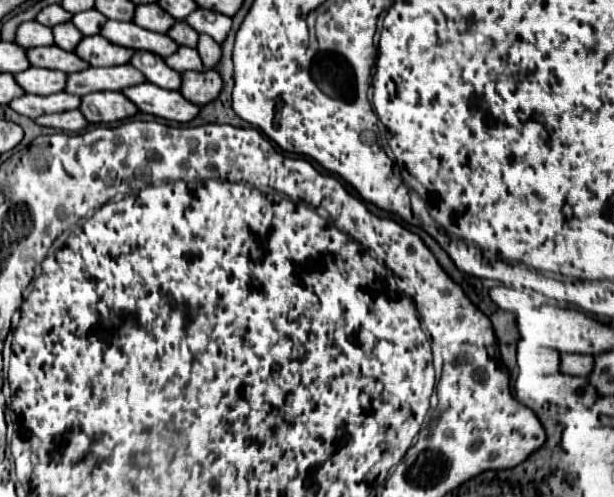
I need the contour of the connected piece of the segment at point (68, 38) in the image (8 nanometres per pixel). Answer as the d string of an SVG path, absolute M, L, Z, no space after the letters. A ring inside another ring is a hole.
M65 22L65 24L59 24L53 28L53 36L55 36L55 44L63 50L75 50L75 46L83 40L83 34L71 24L71 22Z

